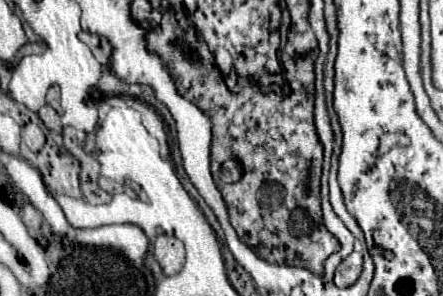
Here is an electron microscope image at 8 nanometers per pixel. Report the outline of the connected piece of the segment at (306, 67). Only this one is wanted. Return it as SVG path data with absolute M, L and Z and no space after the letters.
M308 20L306 24L292 24L284 54L290 80L290 96L282 92L258 92L252 102L246 102L244 120L238 122L236 160L244 168L242 178L234 184L220 180L220 166L226 162L222 152L210 152L210 170L214 184L226 202L230 224L244 244L248 244L260 258L272 264L298 264L312 274L324 274L324 262L340 248L340 242L326 230L322 222L322 210L306 216L312 188L316 190L314 198L320 200L320 182L314 178L322 174L324 156L324 148L314 126L314 62L318 56L318 40Z

